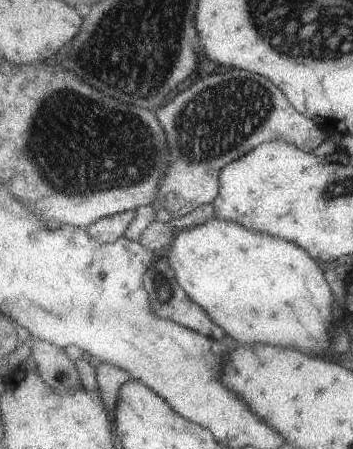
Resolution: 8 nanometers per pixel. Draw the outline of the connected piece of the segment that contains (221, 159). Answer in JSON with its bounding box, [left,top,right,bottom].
[151,69,327,223]

